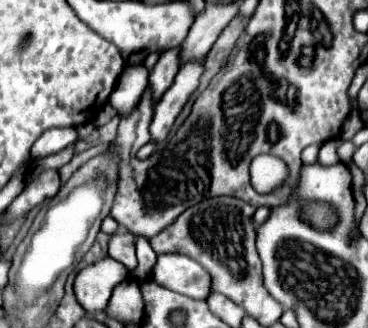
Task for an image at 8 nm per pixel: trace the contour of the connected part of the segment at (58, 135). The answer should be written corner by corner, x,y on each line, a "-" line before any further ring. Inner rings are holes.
75,127
52,128
52,130
44,132
44,134
34,142
34,146
30,148
28,164
34,162
34,160
38,160
38,158
44,158
48,155
60,152
69,144
75,142
77,138
78,134

